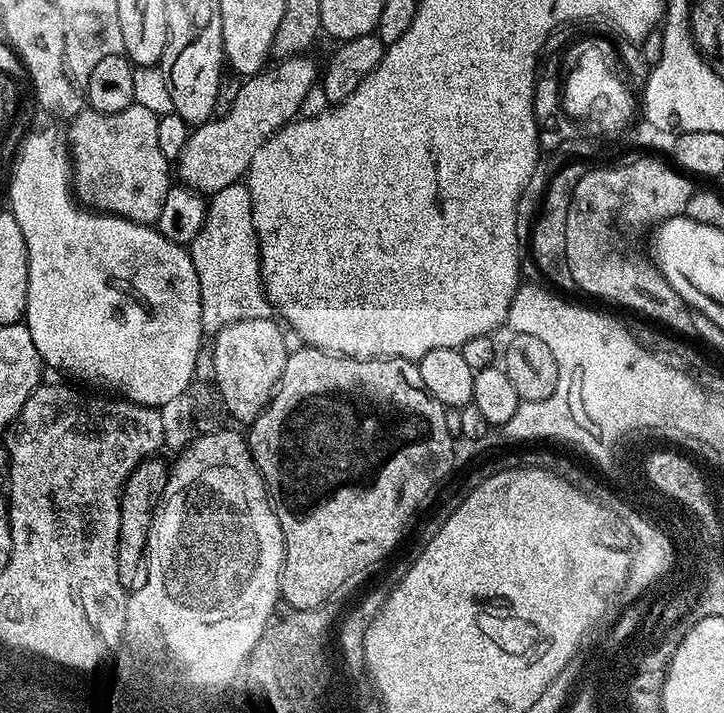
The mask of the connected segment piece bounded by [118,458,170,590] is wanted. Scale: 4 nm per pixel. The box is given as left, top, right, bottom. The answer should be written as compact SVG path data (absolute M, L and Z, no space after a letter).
M160 458L144 460L130 474L130 478L125 480L124 489L120 491L120 541L118 542L118 566L120 567L120 573L118 574L118 582L122 582L122 586L126 590L135 590L140 586L142 579L140 567L146 556L148 531L152 525L152 516L156 513L158 502L166 490L169 471L169 465L167 463L164 465Z

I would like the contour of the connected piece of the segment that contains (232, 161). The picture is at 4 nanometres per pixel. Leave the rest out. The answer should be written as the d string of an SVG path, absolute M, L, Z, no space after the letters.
M311 55L289 56L281 59L277 68L269 67L263 72L249 76L238 87L237 97L230 106L230 112L225 117L215 117L203 124L193 127L188 133L186 150L182 150L179 160L175 161L174 172L180 175L179 183L185 188L192 188L201 194L213 194L243 181L254 154L258 154L258 146L262 146L271 138L271 130L297 119L306 94L318 80L318 68L311 60Z

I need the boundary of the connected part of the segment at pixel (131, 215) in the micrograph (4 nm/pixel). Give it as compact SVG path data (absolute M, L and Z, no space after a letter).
M139 102L131 104L126 110L115 112L114 114L106 114L105 112L94 112L85 110L71 117L69 128L66 128L66 143L70 153L72 162L72 187L74 195L81 205L85 208L93 209L97 212L106 212L110 216L121 216L127 220L132 220L135 224L155 225L162 214L162 206L166 202L166 194L170 187L168 181L168 172L170 176L170 162L162 154L161 148L158 147L158 122L160 117L156 116L150 110L146 110L146 106L142 106Z

